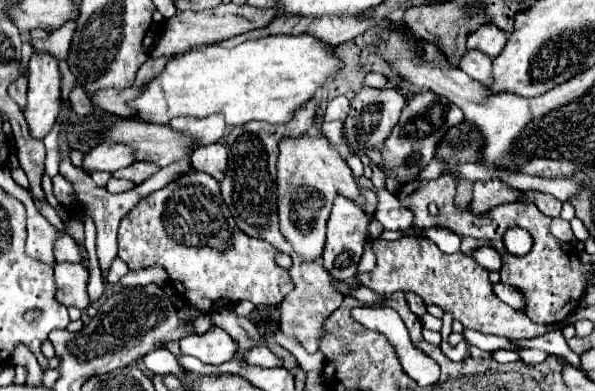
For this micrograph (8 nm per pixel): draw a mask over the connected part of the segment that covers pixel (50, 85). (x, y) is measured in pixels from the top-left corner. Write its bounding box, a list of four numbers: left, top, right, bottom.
[22,52,60,140]

